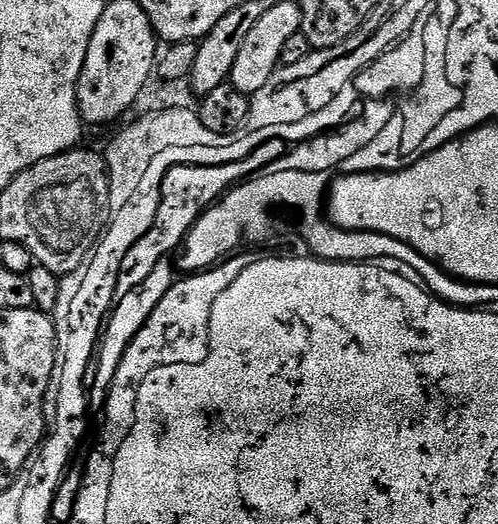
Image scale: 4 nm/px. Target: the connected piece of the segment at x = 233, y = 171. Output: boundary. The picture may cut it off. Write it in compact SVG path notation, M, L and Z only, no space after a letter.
M230 162L230 166L226 166L226 170L213 170L212 168L211 170L206 170L202 166L193 166L191 170L186 170L183 166L174 166L170 169L162 181L161 202L160 208L158 208L156 212L156 220L152 224L150 231L132 247L128 252L128 256L123 260L123 264L119 268L118 284L114 290L114 296L124 296L124 294L128 294L134 286L142 286L142 284L146 284L146 282L148 282L150 278L154 278L154 276L156 276L156 280L162 280L162 278L166 278L166 276L172 278L172 274L170 274L172 270L192 270L192 274L194 274L194 265L192 265L190 261L180 266L180 258L183 257L183 255L181 255L181 246L184 244L182 242L182 232L184 232L184 228L190 224L190 220L196 216L197 212L206 212L206 210L208 210L208 204L206 204L206 202L208 202L212 196L216 196L216 192L220 192L226 182L236 182L238 176L242 176L242 174L246 174L246 172L252 172L252 169L256 170L256 168L262 166L262 164L266 164L266 162Z

